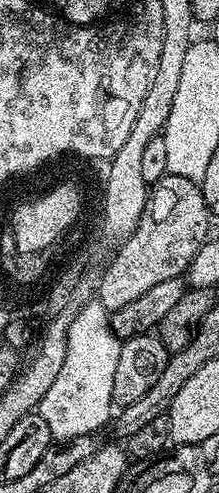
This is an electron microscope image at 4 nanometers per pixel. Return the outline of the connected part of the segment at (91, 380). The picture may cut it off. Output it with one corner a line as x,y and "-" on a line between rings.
97,299
87,300
77,312
70,319
64,365
40,406
42,418
48,423
48,431
55,442
97,434
97,429
105,425
107,428
112,417
112,378
116,375
122,341
110,330
108,310

